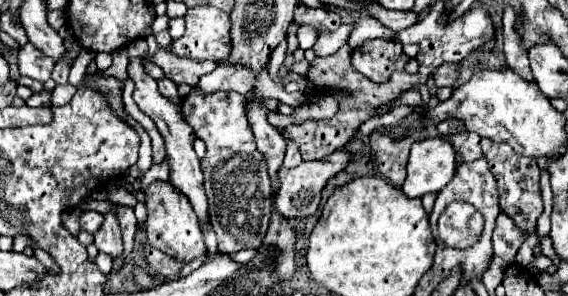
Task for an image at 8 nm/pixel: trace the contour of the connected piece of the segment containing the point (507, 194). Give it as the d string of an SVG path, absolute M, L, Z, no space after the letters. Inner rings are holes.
M488 138L480 140L482 152L488 160L488 166L498 182L498 194L500 194L500 208L504 214L508 214L514 224L520 228L522 236L528 238L536 230L536 220L542 214L542 194L540 194L540 168L536 164L536 158L518 156L508 144L498 144Z

